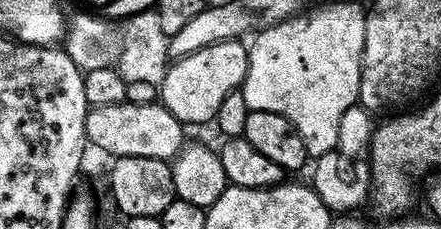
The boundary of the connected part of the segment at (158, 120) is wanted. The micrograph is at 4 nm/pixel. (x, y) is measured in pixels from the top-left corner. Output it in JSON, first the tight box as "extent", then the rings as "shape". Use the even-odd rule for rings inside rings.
{"extent":[85,101,186,160],"shape":[[[123,101],[119,104],[94,106],[85,121],[86,139],[113,158],[147,156],[172,160],[177,157],[182,146],[186,145],[185,130],[183,123],[171,116],[171,112],[160,101],[151,104]]]}

